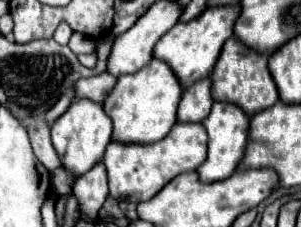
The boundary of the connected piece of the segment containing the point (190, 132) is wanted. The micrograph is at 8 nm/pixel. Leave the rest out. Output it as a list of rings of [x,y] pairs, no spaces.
[[[175,123],[171,133],[159,143],[129,145],[129,143],[109,143],[103,165],[109,177],[109,195],[117,201],[137,199],[147,201],[163,189],[179,173],[195,171],[207,157],[207,133],[199,123]]]

